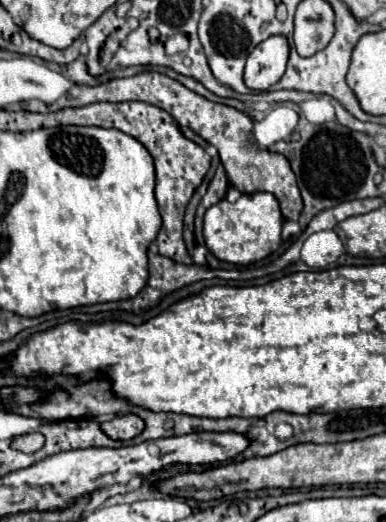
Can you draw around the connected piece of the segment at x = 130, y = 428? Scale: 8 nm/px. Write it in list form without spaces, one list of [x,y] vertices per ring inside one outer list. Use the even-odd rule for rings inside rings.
[[[125,414],[117,416],[113,420],[101,422],[101,430],[111,438],[111,440],[131,440],[137,434],[141,434],[145,428],[143,420],[135,414]]]

